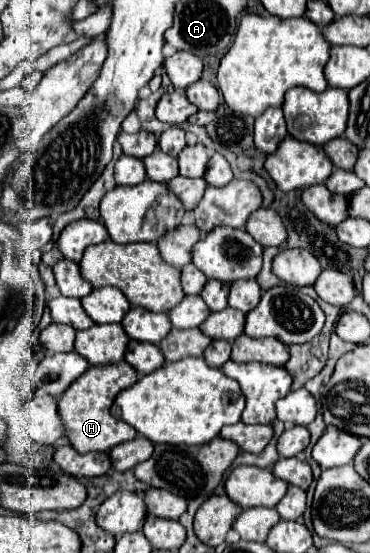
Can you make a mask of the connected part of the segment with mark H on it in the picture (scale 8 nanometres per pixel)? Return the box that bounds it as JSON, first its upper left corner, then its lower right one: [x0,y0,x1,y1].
[58,362,138,454]

